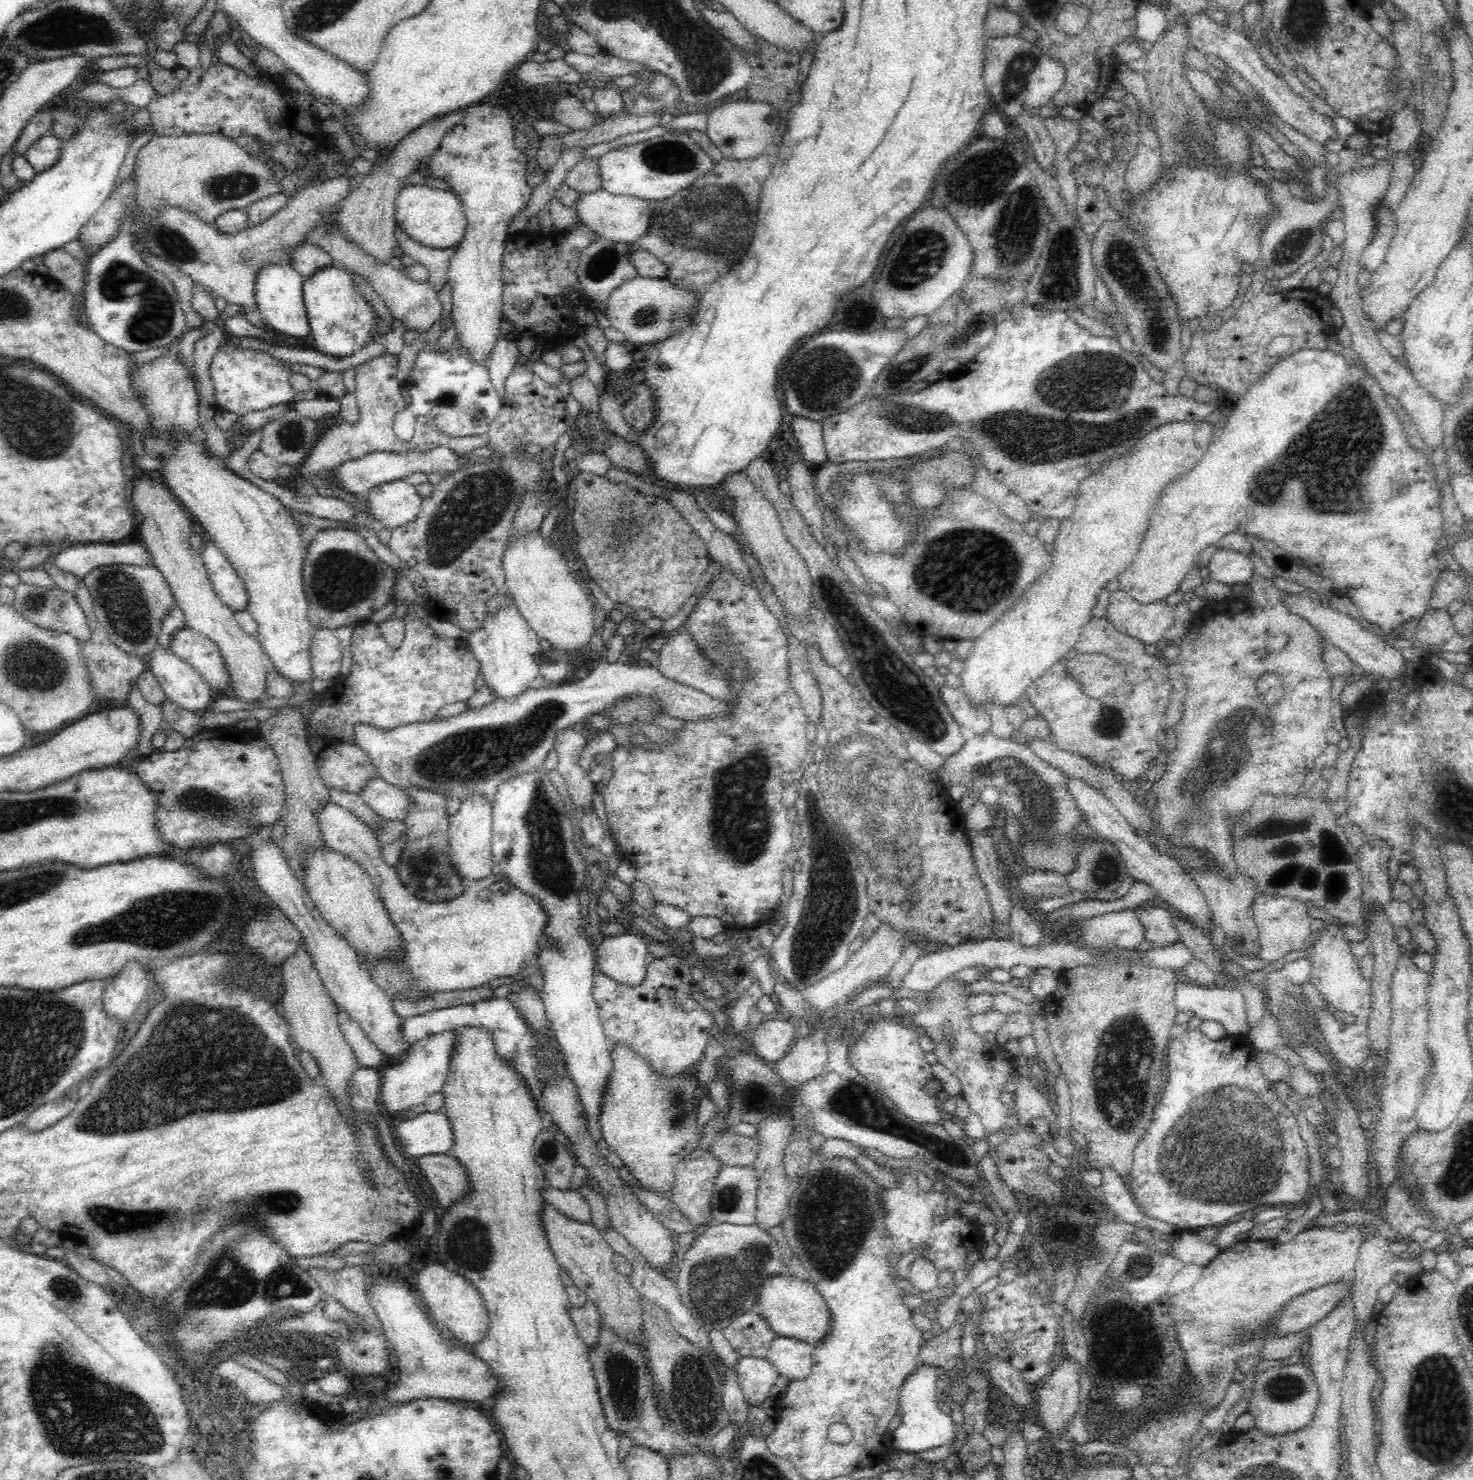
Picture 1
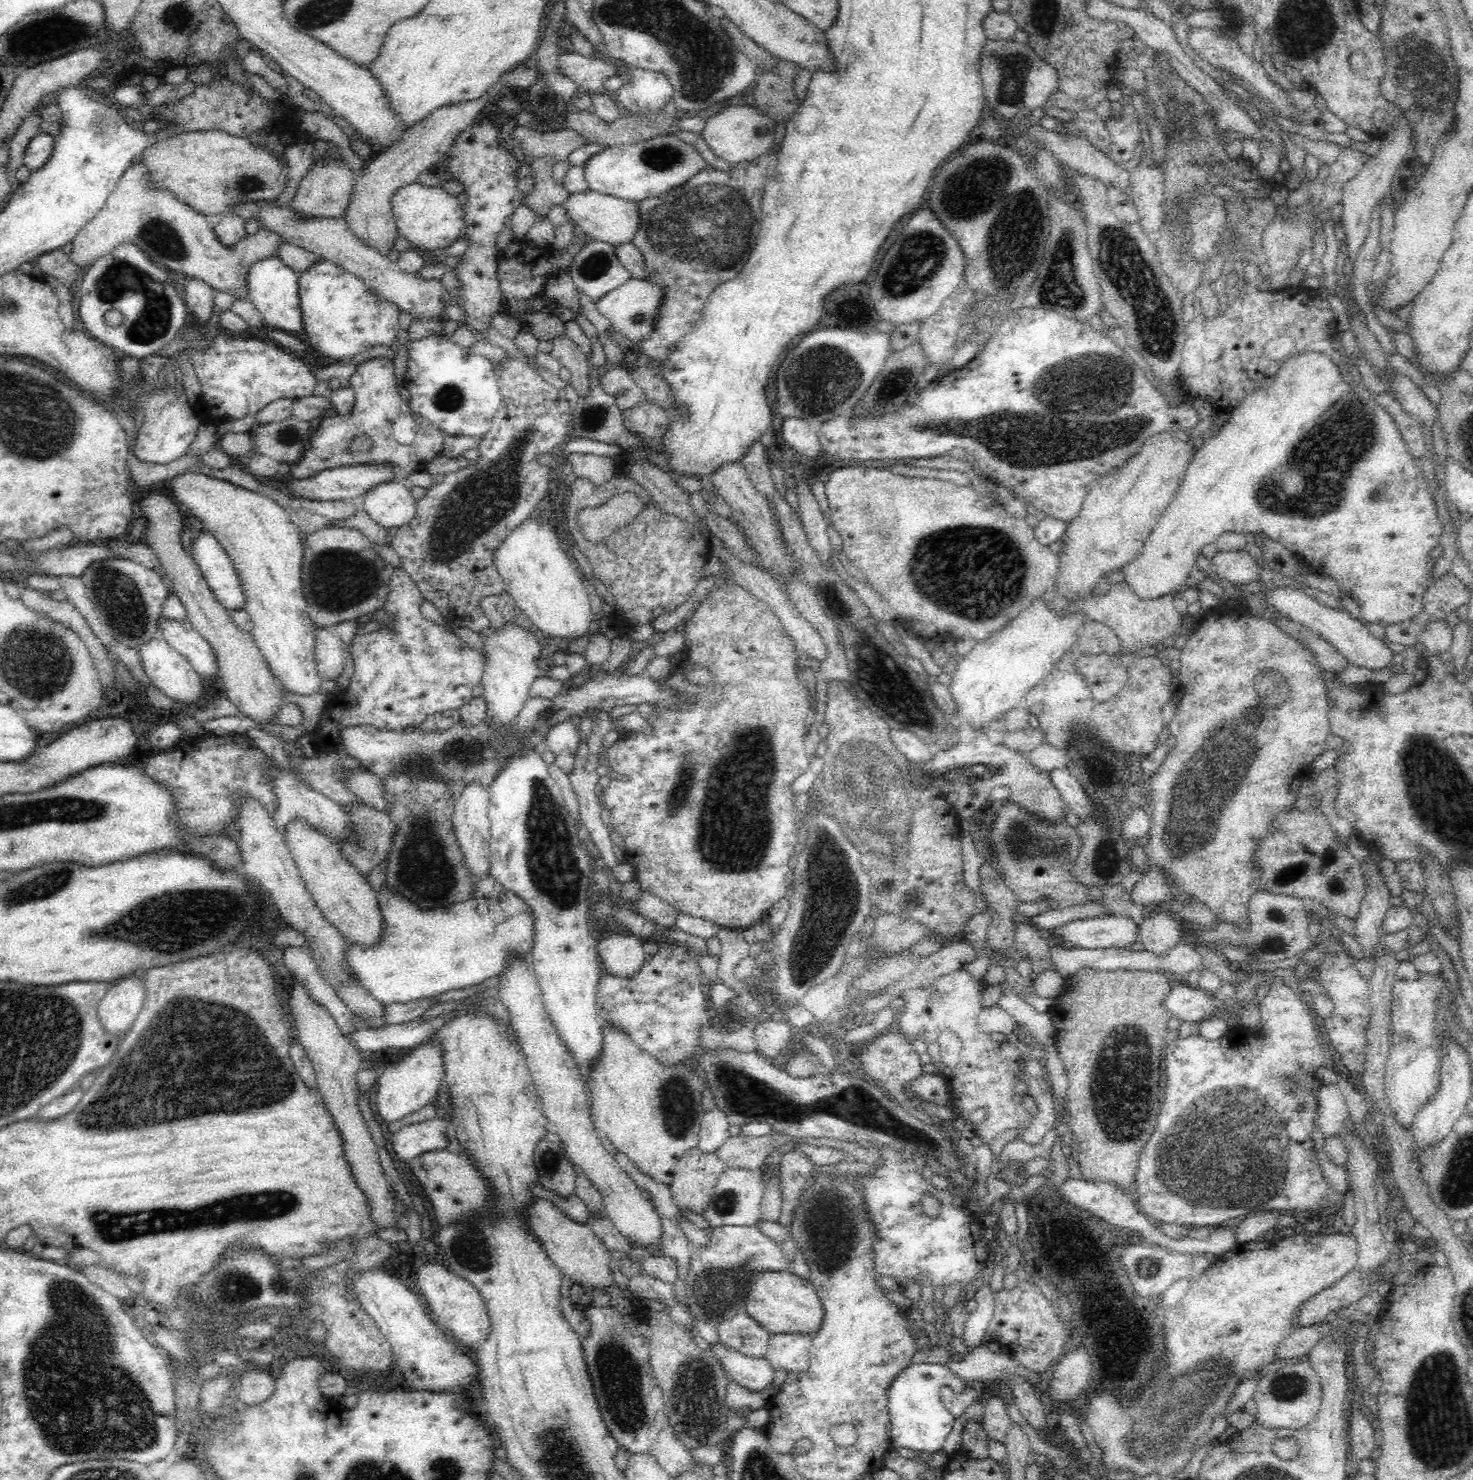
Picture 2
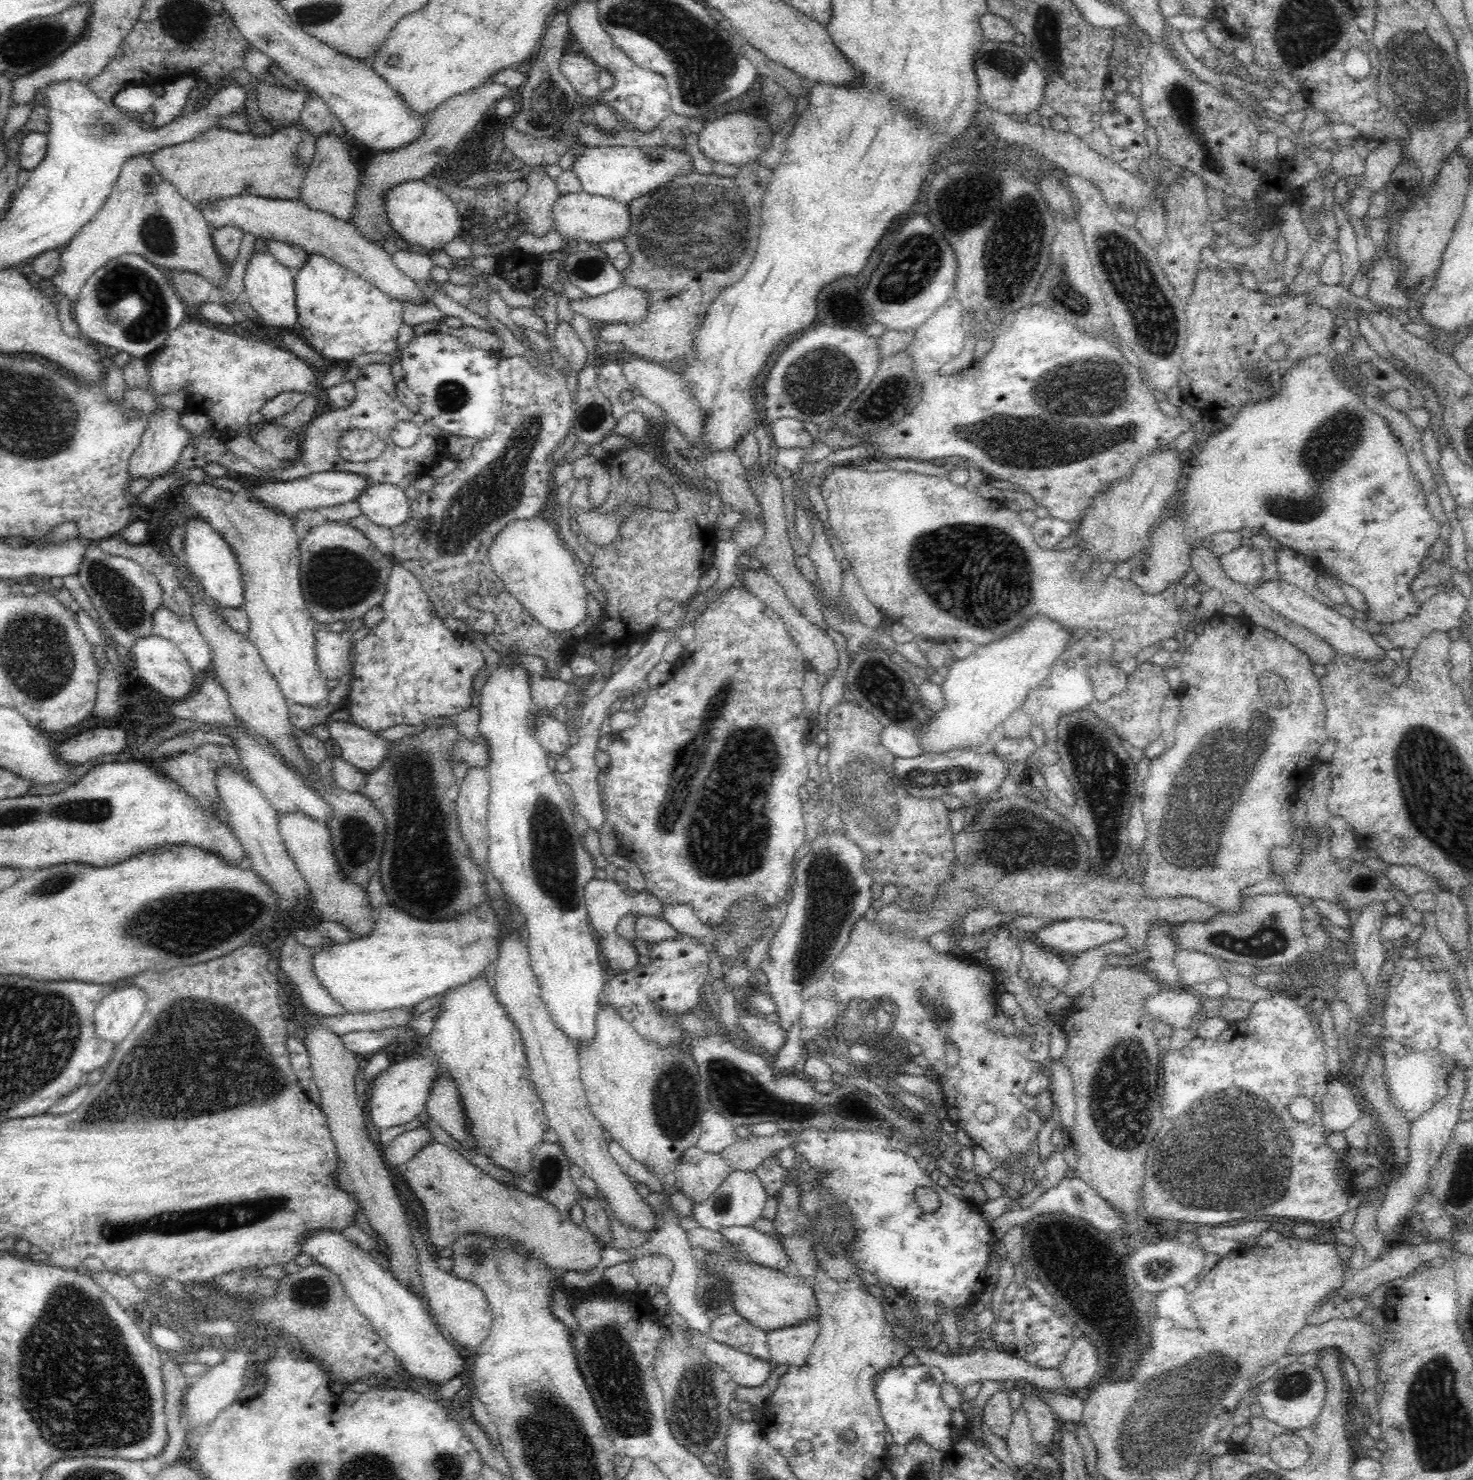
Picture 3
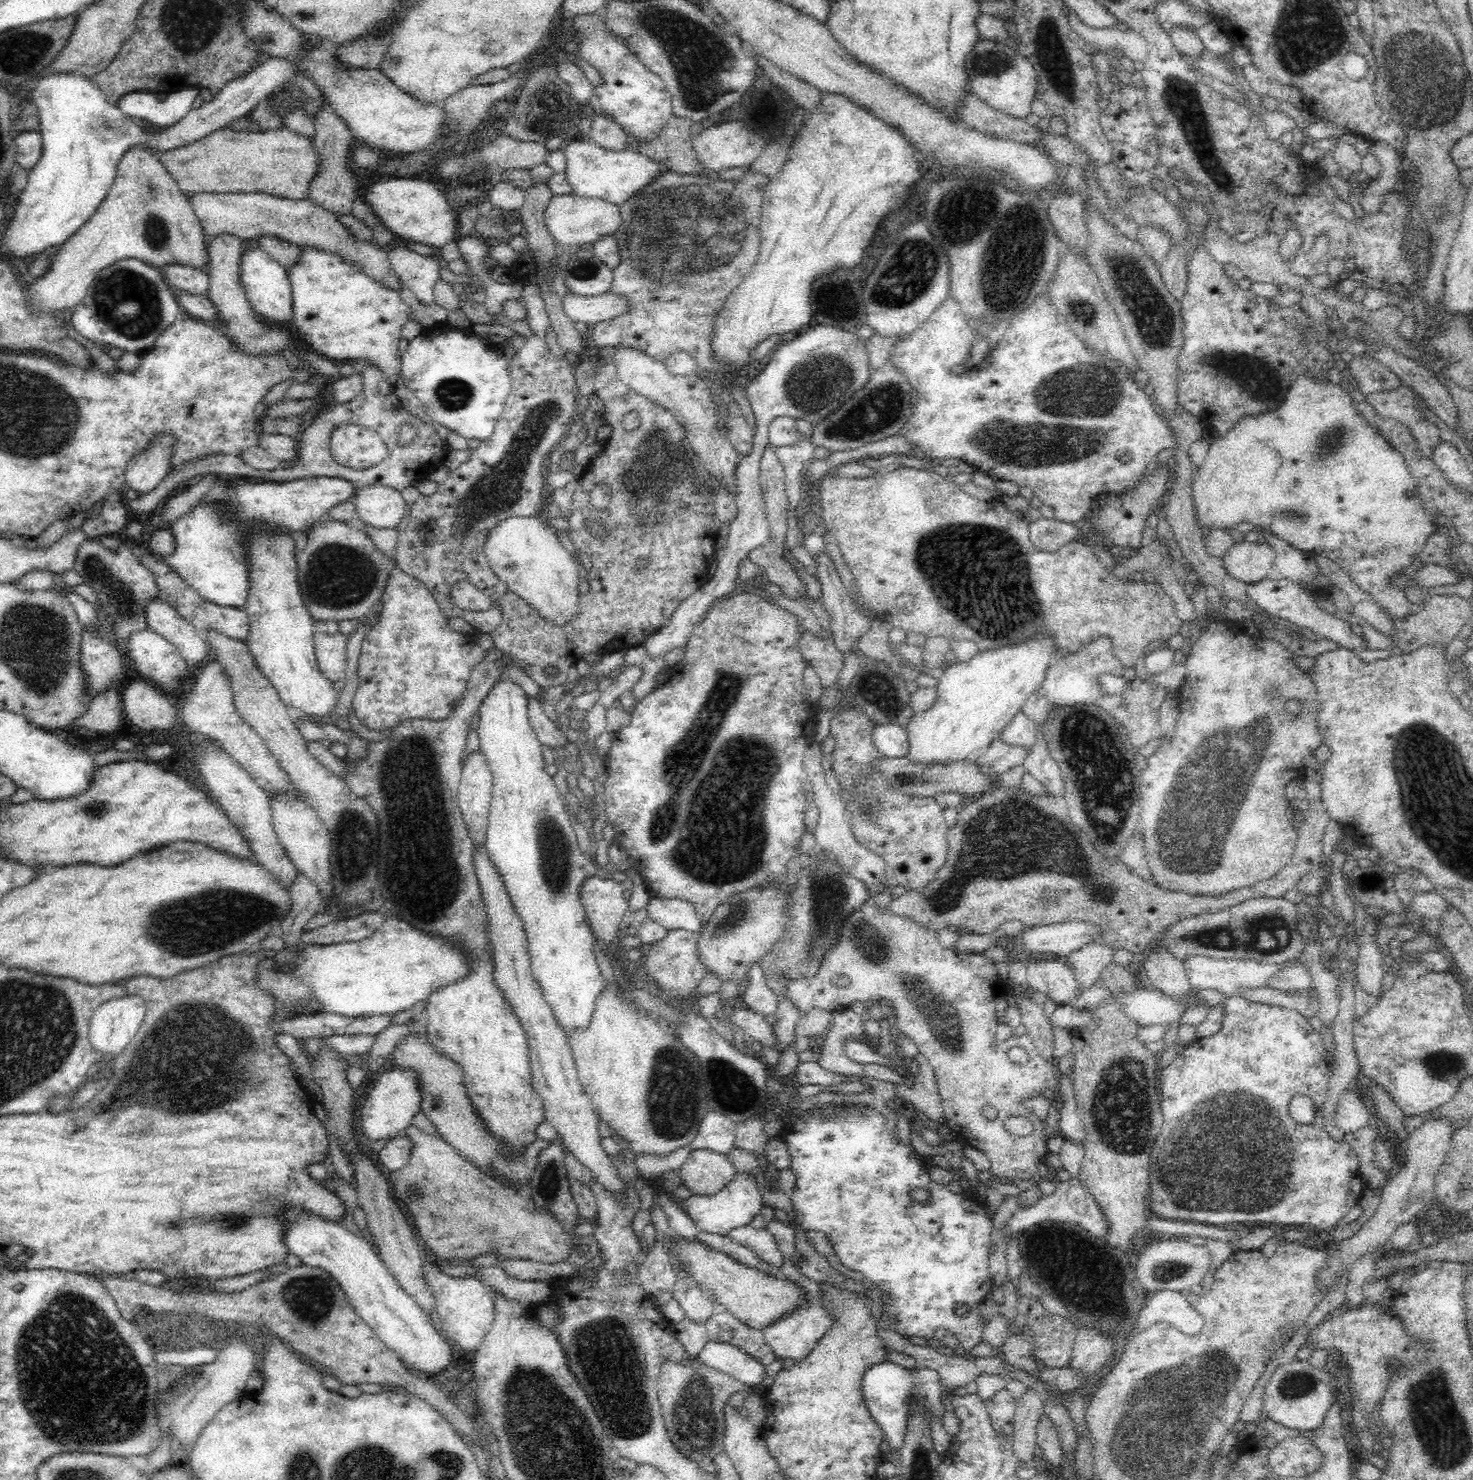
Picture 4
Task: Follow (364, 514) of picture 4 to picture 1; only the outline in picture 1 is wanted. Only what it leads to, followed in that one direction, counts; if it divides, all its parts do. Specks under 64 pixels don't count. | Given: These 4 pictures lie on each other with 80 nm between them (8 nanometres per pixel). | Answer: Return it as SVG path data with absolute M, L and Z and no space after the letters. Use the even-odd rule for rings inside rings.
M403 479L375 486L367 492L365 498L369 506L368 513L374 518L378 529L386 530L402 527L414 521L420 511L420 505L423 500L418 495L415 486L406 483Z

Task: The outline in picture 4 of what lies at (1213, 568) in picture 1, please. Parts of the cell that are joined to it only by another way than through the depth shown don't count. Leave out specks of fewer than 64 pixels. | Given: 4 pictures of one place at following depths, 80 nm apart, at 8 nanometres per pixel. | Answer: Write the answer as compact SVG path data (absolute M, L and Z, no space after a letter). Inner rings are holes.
M1238 542L1223 555L1227 574L1248 585L1274 576L1274 549L1268 543Z

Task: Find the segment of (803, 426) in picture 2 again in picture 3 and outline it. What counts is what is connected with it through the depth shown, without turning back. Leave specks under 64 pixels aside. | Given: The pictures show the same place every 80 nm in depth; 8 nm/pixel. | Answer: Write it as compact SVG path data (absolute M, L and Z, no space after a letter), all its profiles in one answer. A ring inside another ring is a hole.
M778 418L771 423L771 433L775 444L780 448L803 448L811 450L813 441L805 432L803 421L796 418Z

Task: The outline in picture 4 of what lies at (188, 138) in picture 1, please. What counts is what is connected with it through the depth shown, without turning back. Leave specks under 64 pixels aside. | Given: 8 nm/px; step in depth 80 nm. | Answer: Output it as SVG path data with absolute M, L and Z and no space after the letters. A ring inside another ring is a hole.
M224 127L188 146L161 151L158 158L187 196L194 192L264 193L302 200L320 170L313 138L286 127L256 132Z

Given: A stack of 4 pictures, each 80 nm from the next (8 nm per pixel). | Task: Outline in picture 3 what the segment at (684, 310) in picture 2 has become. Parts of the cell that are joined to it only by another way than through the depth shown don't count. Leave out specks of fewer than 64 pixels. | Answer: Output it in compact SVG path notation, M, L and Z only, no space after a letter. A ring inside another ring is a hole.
M758 163L753 165L746 165L740 167L738 176L732 178L725 178L724 176L704 176L704 174L697 174L695 171L689 174L676 176L673 180L670 180L666 186L660 186L654 192L648 192L644 196L638 196L634 200L626 203L628 205L628 213L630 213L630 228L628 232L624 234L624 241L626 245L626 251L630 254L630 264L620 270L622 273L622 280L620 280L620 286L618 287L634 287L634 289L640 289L640 292L646 295L646 305L648 305L648 311L646 317L634 324L623 324L623 322L608 322L595 326L594 337L596 340L605 343L621 344L625 353L632 353L637 356L656 361L658 363L665 364L668 361L675 360L676 358L686 359L690 355L695 353L694 339L697 332L701 329L702 323L706 316L708 316L708 310L710 305L717 299L717 296L727 286L737 283L743 276L746 276L746 271L753 263L755 250L759 245L759 224L761 223L761 208L763 203L763 194L766 192L766 187L770 184L772 172L770 168L765 168Z

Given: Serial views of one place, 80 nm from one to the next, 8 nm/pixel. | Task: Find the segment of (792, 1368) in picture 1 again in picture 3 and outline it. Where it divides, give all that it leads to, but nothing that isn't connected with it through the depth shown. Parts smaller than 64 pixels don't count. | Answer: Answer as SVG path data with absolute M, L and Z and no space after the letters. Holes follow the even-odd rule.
M819 1315L810 1316L808 1320L778 1330L766 1331L770 1361L775 1364L802 1366L816 1342L819 1327Z

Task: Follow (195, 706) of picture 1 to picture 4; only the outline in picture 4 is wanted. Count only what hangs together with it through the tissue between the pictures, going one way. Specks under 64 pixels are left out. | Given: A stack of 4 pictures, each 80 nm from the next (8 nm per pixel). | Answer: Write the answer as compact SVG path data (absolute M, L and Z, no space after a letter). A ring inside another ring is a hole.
M146 628L146 630L138 630L124 643L124 649L134 660L134 664L141 674L141 678L150 681L154 685L163 689L166 693L178 692L182 690L182 686L188 682L188 677L191 675L188 663L176 649L174 644L158 635L157 632Z

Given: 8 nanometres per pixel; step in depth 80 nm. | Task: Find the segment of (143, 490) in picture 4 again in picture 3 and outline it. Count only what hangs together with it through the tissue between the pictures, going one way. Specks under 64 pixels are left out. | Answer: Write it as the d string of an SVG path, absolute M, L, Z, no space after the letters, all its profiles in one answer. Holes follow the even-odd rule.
M166 407L161 413L152 415L142 435L141 444L131 454L128 464L129 480L142 479L152 483L158 477L164 476L176 464L188 440L190 440L190 433L178 425L178 411Z

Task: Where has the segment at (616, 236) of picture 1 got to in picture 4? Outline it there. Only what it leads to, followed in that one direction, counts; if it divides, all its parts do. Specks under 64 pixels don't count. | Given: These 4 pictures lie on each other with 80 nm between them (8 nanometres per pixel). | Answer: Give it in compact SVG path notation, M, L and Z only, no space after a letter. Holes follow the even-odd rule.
M572 193L553 196L544 208L546 229L560 247L568 250L580 248L583 244L590 245L606 234L614 234L620 222L622 219L620 219L618 205L610 204L602 199L576 196Z

